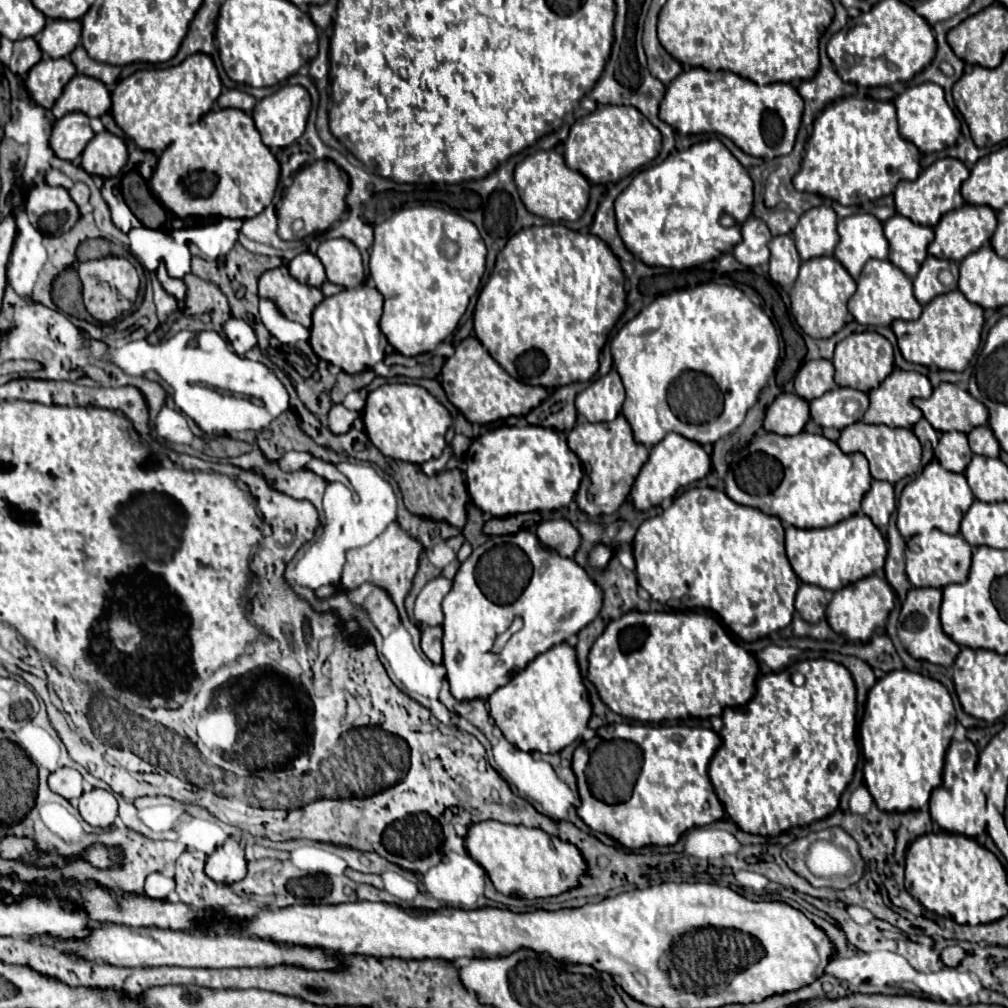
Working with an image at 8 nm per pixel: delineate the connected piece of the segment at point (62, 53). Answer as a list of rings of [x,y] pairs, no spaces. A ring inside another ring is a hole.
[[[64,19],[48,21],[40,33],[38,41],[40,51],[52,59],[66,57],[80,43],[80,31],[82,31],[80,21],[64,21]]]

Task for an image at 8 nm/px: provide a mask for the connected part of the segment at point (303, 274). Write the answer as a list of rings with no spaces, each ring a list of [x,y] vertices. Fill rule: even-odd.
[[[300,253],[296,255],[290,263],[288,263],[288,271],[290,275],[306,285],[312,287],[320,287],[326,281],[326,273],[324,273],[324,265],[320,263],[320,259],[312,253]]]

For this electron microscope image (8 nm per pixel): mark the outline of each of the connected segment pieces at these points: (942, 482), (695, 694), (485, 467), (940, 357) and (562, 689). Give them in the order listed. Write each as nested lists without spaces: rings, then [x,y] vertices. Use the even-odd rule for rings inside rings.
[[[936,459],[930,461],[924,471],[904,487],[898,501],[898,529],[904,539],[910,539],[918,533],[940,529],[948,535],[956,535],[960,531],[960,521],[964,513],[970,509],[974,495],[968,487],[964,475],[946,471]]]
[[[632,611],[608,623],[608,629],[594,641],[588,655],[588,679],[598,689],[600,699],[618,715],[660,723],[672,719],[708,719],[722,715],[726,707],[744,705],[752,699],[758,663],[754,655],[734,643],[724,627],[710,615],[695,611]]]
[[[526,425],[526,427],[500,427],[488,431],[472,441],[464,453],[466,461],[466,487],[478,509],[492,517],[508,517],[530,511],[556,511],[568,507],[582,479],[580,459],[568,449],[566,439],[548,427]]]
[[[950,291],[946,295],[938,295],[936,299],[932,299],[924,307],[920,319],[894,321],[892,331],[898,339],[898,349],[906,361],[926,367],[936,365],[938,369],[946,371],[964,371],[980,347],[982,325],[982,307],[970,303],[960,291]]]
[[[560,643],[538,655],[508,685],[488,697],[488,713],[502,735],[520,751],[558,753],[574,743],[590,719],[590,701],[576,663],[576,651]]]

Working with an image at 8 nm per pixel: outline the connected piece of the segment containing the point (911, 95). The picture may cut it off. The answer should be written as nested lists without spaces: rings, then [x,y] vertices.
[[[922,83],[916,87],[908,87],[902,95],[894,99],[894,107],[898,111],[898,131],[902,139],[914,143],[920,149],[920,153],[936,153],[956,143],[960,135],[960,121],[948,107],[940,85]]]

